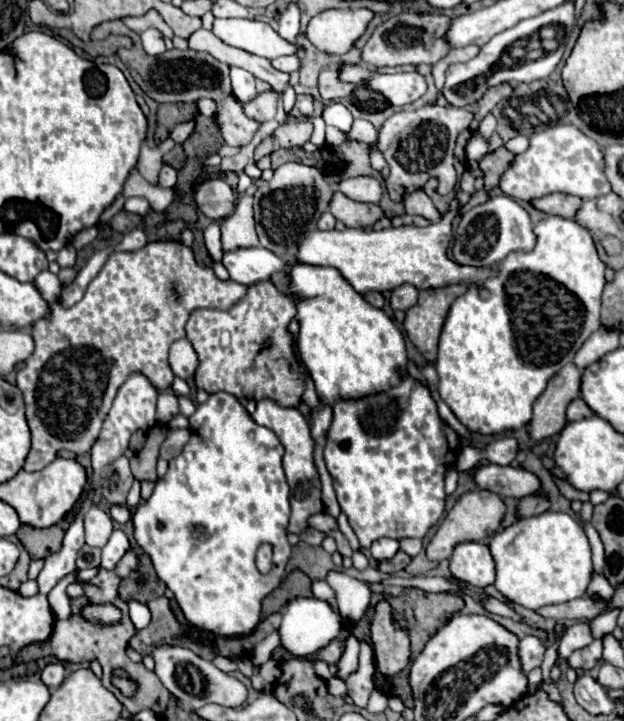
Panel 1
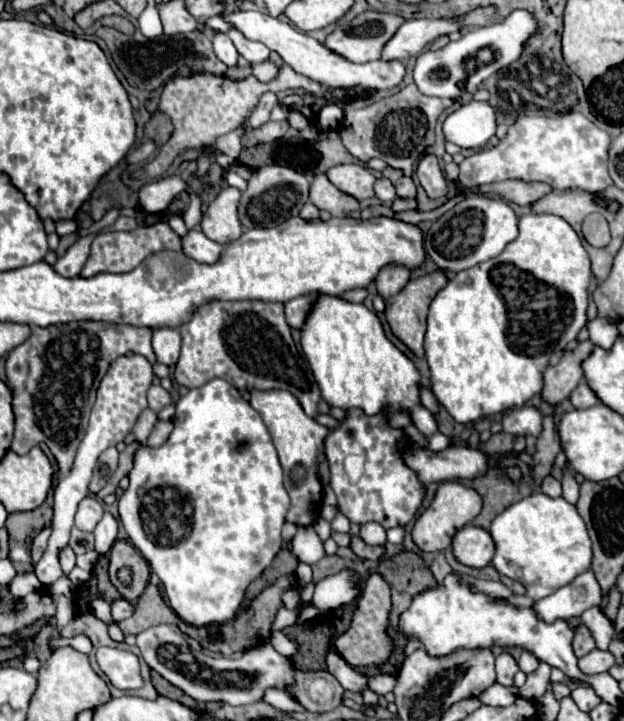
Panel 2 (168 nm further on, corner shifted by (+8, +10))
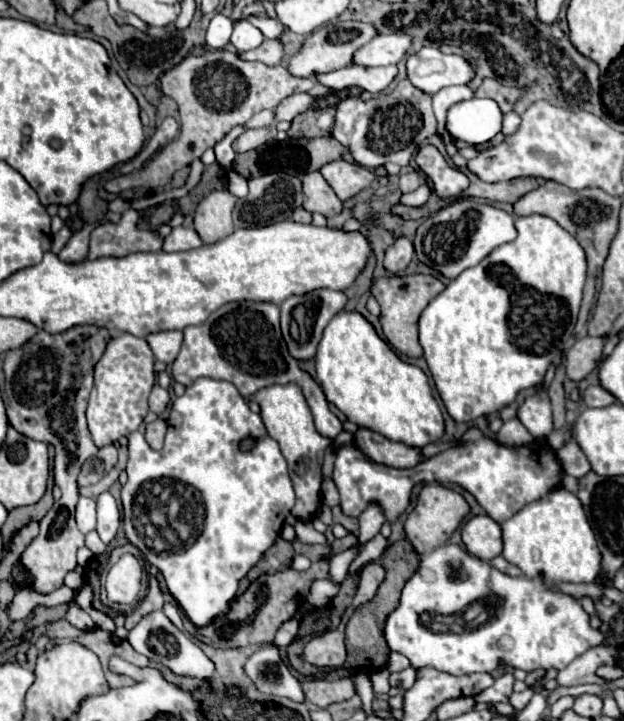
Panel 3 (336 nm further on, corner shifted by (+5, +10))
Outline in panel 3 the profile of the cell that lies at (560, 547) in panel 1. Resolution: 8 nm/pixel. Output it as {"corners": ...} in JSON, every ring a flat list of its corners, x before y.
{"corners":[[557,488,545,498,527,504,521,512,501,524,503,558,521,568,529,578,543,576,547,582,593,582,601,570,601,552,579,498]]}

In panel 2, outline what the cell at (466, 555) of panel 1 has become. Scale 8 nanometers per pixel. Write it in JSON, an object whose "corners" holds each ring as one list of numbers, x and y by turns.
{"corners":[[468,524,456,532,452,540,452,552,460,564,470,568,484,568,492,562,494,540,486,530]]}

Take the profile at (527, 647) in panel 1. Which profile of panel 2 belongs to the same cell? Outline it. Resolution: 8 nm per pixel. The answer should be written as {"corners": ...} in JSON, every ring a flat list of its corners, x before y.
{"corners":[[504,650,502,654,496,656,496,674,498,674,498,684,502,686,512,686,512,678,518,672,518,662,514,660,514,656]]}

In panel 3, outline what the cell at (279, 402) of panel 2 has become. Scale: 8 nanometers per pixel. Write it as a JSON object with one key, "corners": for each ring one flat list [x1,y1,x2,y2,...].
{"corners":[[275,384,271,388,263,388,255,394,255,402,261,406,261,418,271,438,275,438,281,446,281,452,289,464,289,476,295,488,295,506,293,516,301,520,311,520,319,506,319,490,321,490,321,466,325,448,331,444,331,438,323,438,315,426,313,416,307,406,307,400,297,384]]}

